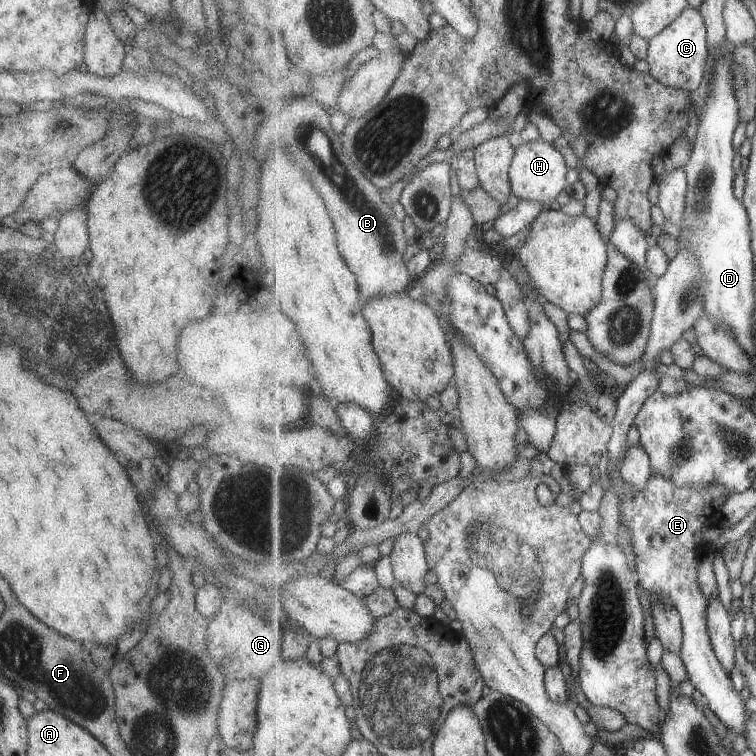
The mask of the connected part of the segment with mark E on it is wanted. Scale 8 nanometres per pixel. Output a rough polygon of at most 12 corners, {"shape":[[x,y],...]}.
{"shape":[[623,481],[622,522],[652,606],[682,618],[681,659],[745,735],[746,701],[711,646],[697,567],[723,486]]}

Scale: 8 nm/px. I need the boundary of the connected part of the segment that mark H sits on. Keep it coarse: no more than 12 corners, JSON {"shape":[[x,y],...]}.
{"shape":[[545,140],[517,145],[519,200],[553,203],[568,189],[563,154]]}

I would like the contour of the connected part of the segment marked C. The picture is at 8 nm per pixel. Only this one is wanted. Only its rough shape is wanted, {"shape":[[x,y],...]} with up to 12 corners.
{"shape":[[699,9],[649,41],[650,74],[701,86],[709,50]]}

